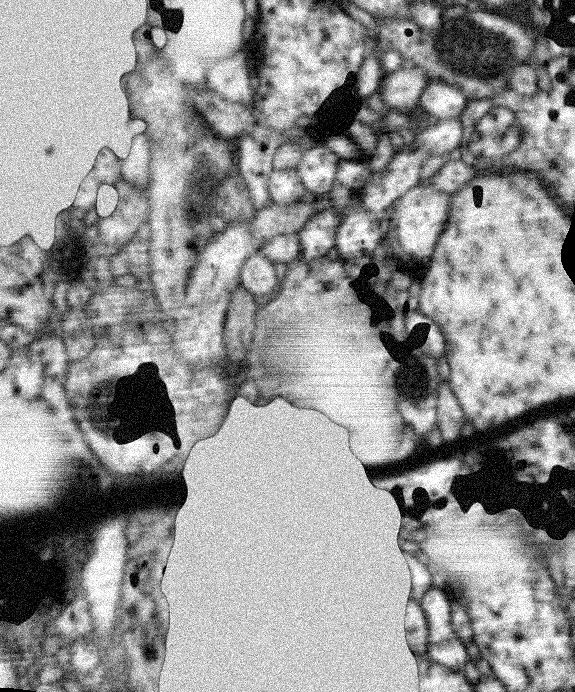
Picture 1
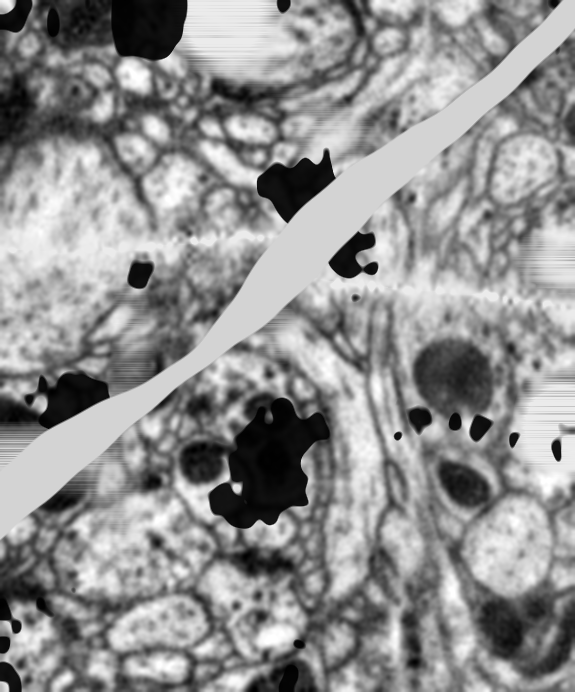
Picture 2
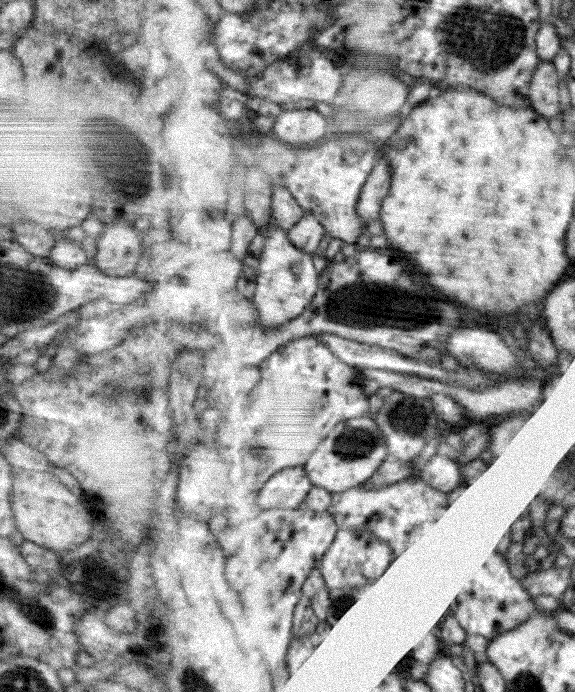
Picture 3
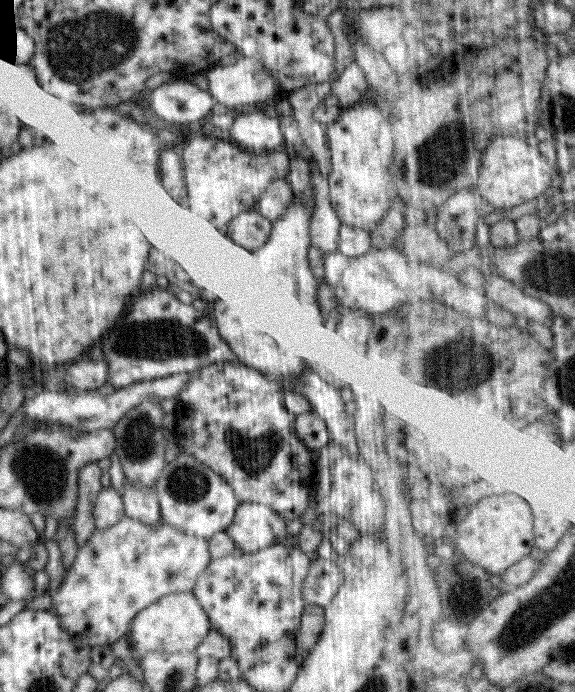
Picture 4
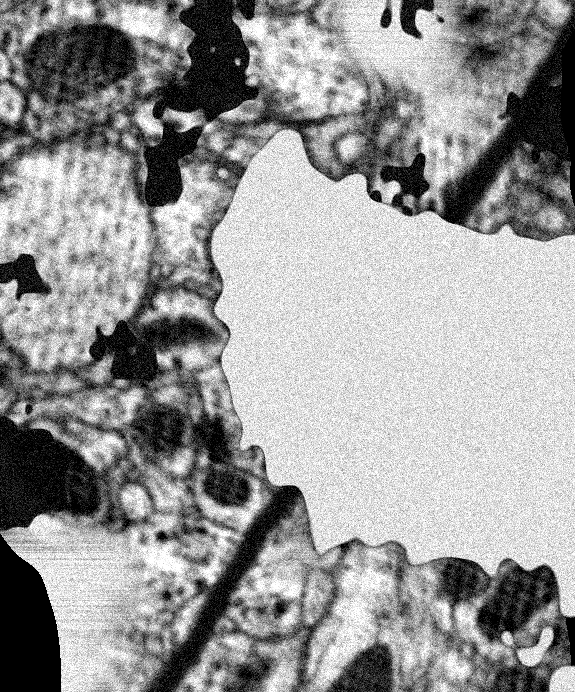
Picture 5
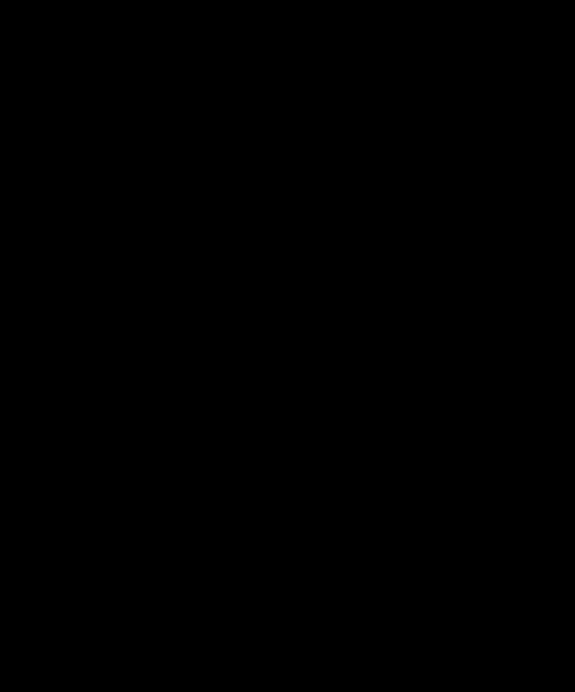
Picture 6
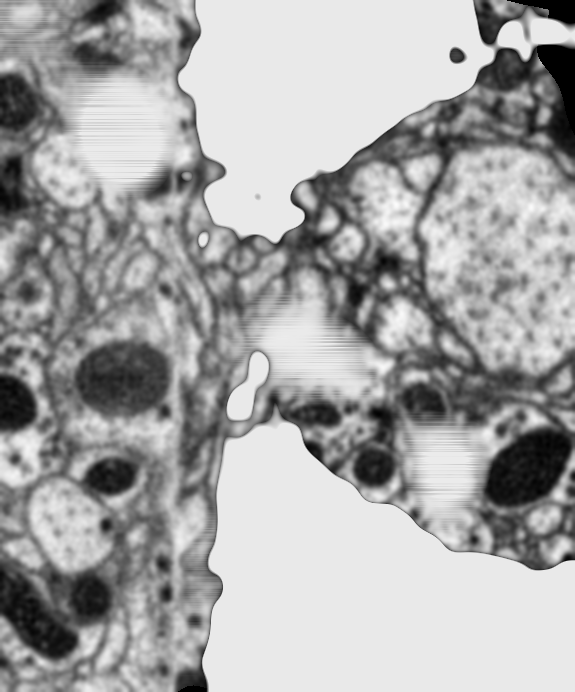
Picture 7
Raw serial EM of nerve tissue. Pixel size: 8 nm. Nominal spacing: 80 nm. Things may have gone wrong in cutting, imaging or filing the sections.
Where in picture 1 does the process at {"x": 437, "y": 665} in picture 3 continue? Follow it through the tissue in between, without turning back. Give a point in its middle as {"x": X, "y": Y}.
{"x": 445, "y": 646}

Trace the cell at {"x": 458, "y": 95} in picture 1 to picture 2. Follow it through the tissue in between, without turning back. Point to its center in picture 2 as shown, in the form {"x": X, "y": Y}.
{"x": 132, "y": 75}

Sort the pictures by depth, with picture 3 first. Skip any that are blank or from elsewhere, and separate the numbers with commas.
3, 4, 5, 7, 2, 1

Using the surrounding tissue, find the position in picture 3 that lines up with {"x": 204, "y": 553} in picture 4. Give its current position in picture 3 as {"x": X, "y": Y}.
{"x": 332, "y": 501}

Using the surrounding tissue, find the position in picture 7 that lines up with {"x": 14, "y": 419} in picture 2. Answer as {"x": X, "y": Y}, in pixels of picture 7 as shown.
{"x": 527, "y": 459}

